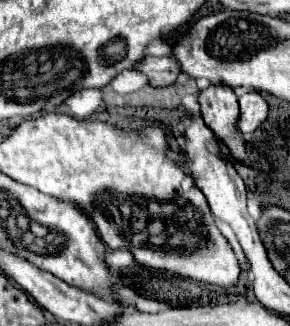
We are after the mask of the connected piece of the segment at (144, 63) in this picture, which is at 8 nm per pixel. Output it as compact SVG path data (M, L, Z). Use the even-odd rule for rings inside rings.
M144 57L134 69L144 73L152 87L168 87L180 75L180 65L172 57Z

